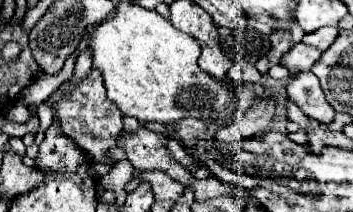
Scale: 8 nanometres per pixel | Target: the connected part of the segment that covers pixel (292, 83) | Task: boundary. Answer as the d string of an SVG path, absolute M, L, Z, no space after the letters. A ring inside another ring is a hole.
M294 72L286 84L288 98L308 116L318 122L330 124L334 120L334 108L326 102L320 82L312 72Z

